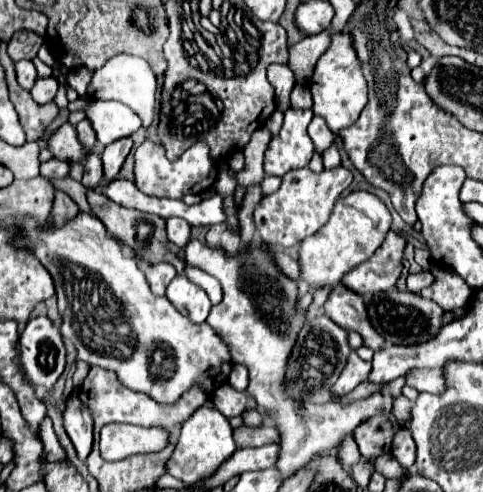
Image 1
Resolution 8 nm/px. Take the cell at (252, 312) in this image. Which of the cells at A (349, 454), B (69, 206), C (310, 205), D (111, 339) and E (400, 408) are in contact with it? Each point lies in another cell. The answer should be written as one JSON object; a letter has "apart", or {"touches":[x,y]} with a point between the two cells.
{"A":{"touches":[342,437]},"B":"apart","C":{"touches":[266,244]},"D":{"touches":[221,339]},"E":{"touches":[392,402]}}

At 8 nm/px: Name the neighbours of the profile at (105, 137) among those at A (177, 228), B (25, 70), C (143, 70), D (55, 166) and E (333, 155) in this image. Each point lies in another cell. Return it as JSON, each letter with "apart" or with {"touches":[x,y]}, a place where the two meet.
{"A":"apart","B":"apart","C":{"touches":[121,103]},"D":"apart","E":"apart"}

